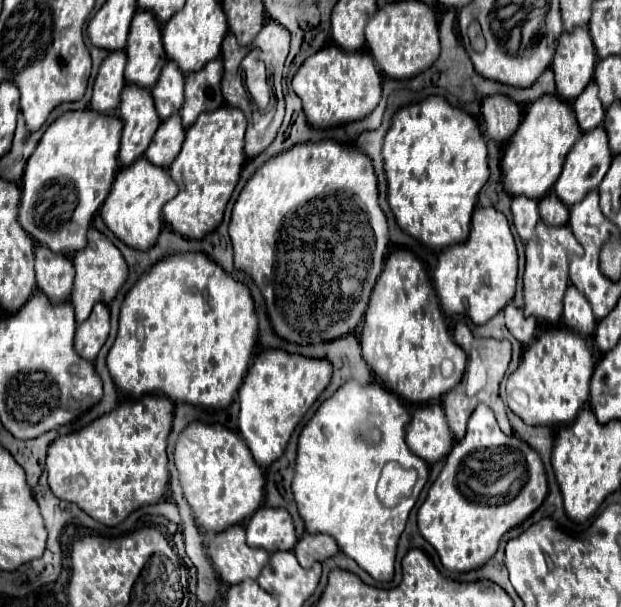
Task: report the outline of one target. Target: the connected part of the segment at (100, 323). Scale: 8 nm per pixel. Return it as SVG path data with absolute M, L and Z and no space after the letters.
M96 303L86 323L78 325L74 349L88 361L94 361L110 331L110 313L104 303Z

